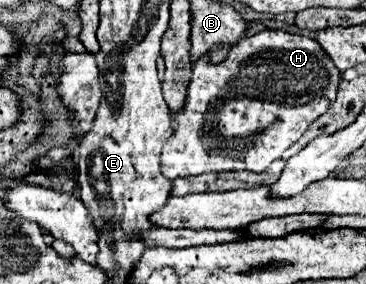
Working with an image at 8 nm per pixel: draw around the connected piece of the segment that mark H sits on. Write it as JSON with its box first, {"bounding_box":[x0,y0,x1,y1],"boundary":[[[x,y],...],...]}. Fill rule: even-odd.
{"bounding_box":[161,30,341,180],"boundary":[[[263,30],[243,38],[229,50],[227,60],[221,64],[207,64],[207,60],[201,58],[191,74],[187,100],[173,116],[173,134],[161,152],[163,176],[175,180],[203,172],[263,172],[329,108],[335,100],[339,80],[341,74],[335,64],[313,38],[283,30]]]}

